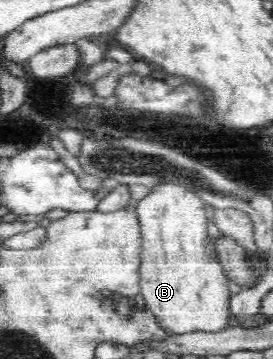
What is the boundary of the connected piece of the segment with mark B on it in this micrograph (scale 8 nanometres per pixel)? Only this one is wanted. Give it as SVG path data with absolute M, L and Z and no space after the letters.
M156 185L136 208L142 232L138 300L167 335L217 334L230 324L228 280L207 234L210 211L177 185Z

